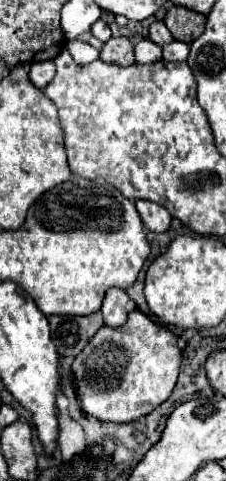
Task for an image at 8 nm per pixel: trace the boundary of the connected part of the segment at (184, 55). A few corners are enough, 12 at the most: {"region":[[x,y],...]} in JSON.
{"region":[[182,41],[164,45],[166,61],[186,61],[190,45]]}

